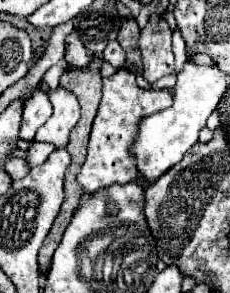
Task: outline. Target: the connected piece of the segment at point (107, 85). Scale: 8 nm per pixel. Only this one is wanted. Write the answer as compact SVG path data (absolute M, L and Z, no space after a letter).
M118 70L110 78L104 78L100 108L92 124L88 156L78 174L78 182L82 184L82 188L94 194L102 186L108 186L114 182L126 184L134 180L138 176L138 169L136 159L130 153L129 148L138 132L138 125L142 118L152 116L154 112L160 112L162 108L168 108L170 104L172 104L172 96L166 88L144 90L136 84L136 76L128 70Z

